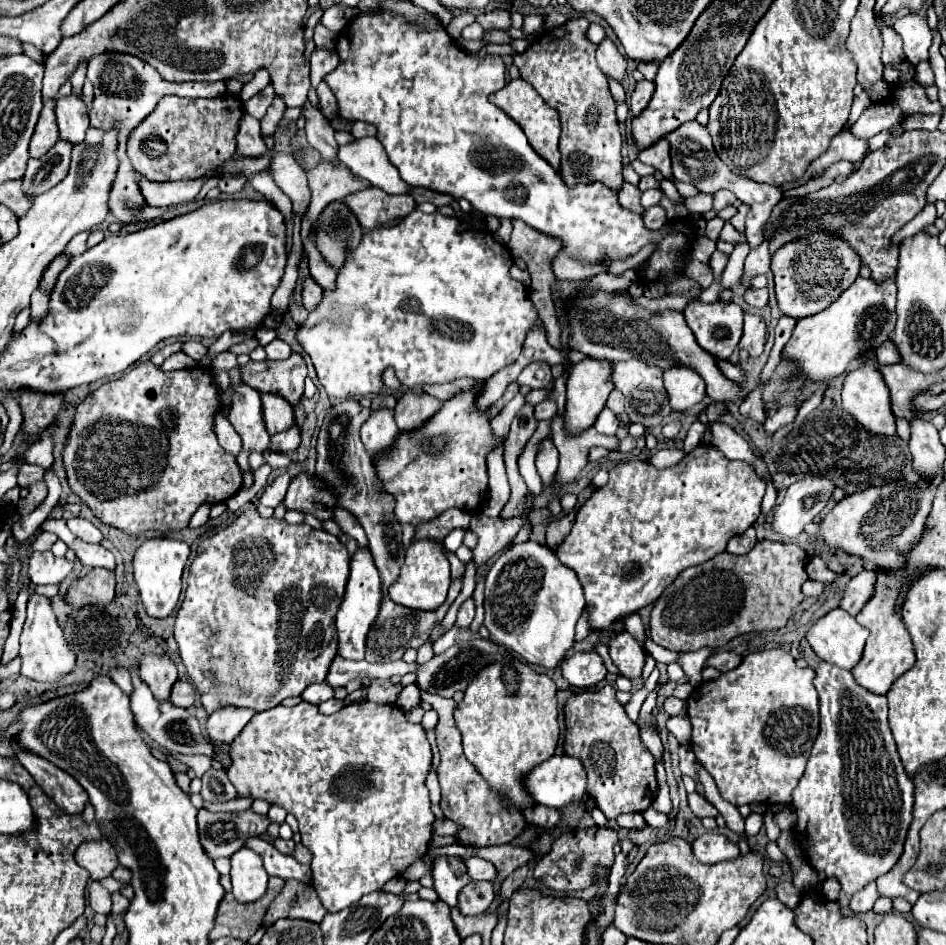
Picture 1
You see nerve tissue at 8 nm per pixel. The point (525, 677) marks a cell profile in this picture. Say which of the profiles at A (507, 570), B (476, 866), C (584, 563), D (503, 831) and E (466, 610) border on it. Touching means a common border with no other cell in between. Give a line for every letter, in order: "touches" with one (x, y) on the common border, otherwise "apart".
A: touches (529, 663)
B: apart
C: apart
D: touches (476, 767)
E: apart

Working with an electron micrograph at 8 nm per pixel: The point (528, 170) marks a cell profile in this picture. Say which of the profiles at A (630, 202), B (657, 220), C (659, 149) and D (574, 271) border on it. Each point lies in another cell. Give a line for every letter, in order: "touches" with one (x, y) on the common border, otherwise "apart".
A: touches (625, 207)
B: touches (651, 229)
C: apart
D: touches (583, 261)

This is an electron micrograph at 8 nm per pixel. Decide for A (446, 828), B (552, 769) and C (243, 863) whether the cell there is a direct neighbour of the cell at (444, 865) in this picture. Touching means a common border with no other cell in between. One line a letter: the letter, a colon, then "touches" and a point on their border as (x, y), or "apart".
A: apart
B: apart
C: apart

